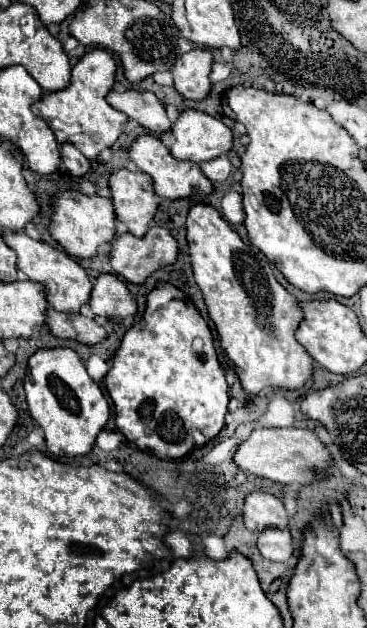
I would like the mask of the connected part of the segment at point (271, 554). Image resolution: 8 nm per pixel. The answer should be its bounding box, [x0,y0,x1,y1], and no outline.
[257,528,293,562]

